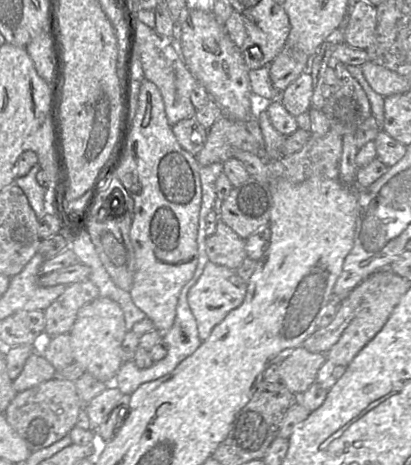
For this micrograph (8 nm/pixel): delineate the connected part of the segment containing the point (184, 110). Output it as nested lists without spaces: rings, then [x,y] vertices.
[[[138,11],[134,23],[136,27],[135,47],[138,47],[145,79],[153,82],[159,89],[169,124],[173,126],[180,120],[194,117],[196,109],[191,102],[190,95],[199,83],[173,48],[171,38],[163,38],[154,30],[154,11]]]

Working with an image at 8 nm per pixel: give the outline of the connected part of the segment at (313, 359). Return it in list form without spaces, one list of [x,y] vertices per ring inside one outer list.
[[[301,345],[280,363],[280,382],[295,395],[302,395],[316,382],[317,373],[325,361],[326,354],[310,352]]]

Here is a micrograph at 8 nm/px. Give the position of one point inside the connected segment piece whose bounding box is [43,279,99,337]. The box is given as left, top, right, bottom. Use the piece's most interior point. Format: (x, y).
(60, 315)

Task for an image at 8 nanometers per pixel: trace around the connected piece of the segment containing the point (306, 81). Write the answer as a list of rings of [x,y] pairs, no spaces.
[[[305,71],[280,94],[279,100],[287,112],[296,117],[311,108],[311,96],[312,78],[309,72]]]

